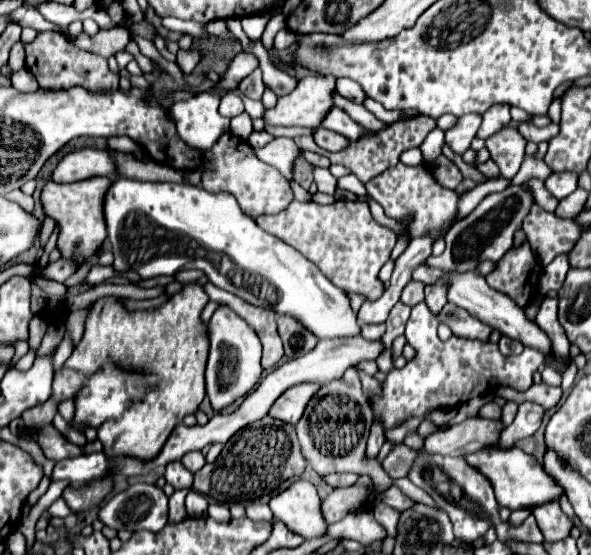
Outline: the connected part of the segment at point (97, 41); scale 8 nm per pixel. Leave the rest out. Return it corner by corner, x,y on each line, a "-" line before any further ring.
114,26
110,30
100,30
96,36
88,36
88,34
80,34
76,40
70,38
68,30
62,30
70,42
74,42
78,48
82,50
90,50
100,54
102,58
110,58
116,52
124,50
126,44
130,42
130,30
126,26

